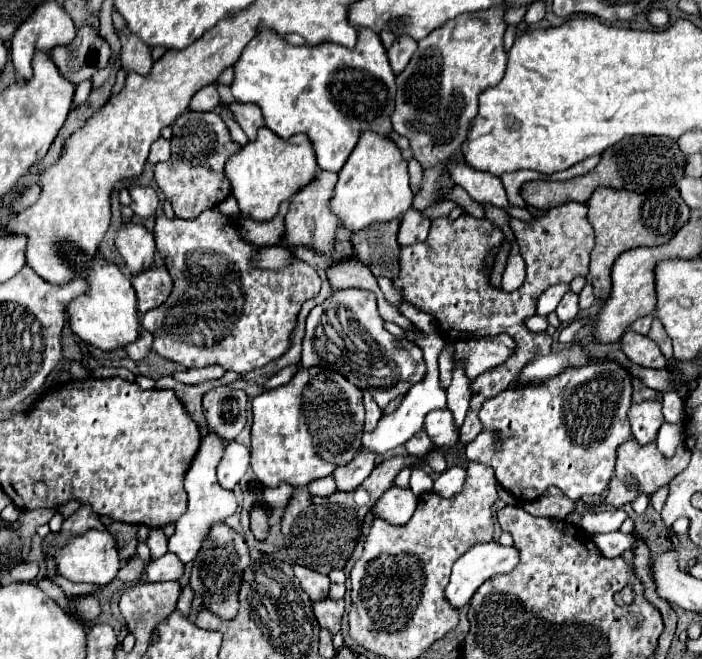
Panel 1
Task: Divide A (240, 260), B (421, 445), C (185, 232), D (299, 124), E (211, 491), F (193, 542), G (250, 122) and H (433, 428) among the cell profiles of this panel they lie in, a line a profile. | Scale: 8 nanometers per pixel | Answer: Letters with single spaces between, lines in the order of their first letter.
A C
B
D
E F
G
H

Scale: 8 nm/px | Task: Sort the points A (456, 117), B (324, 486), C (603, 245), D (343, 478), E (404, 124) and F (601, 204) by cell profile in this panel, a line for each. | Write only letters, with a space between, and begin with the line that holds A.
A E
B
C F
D

